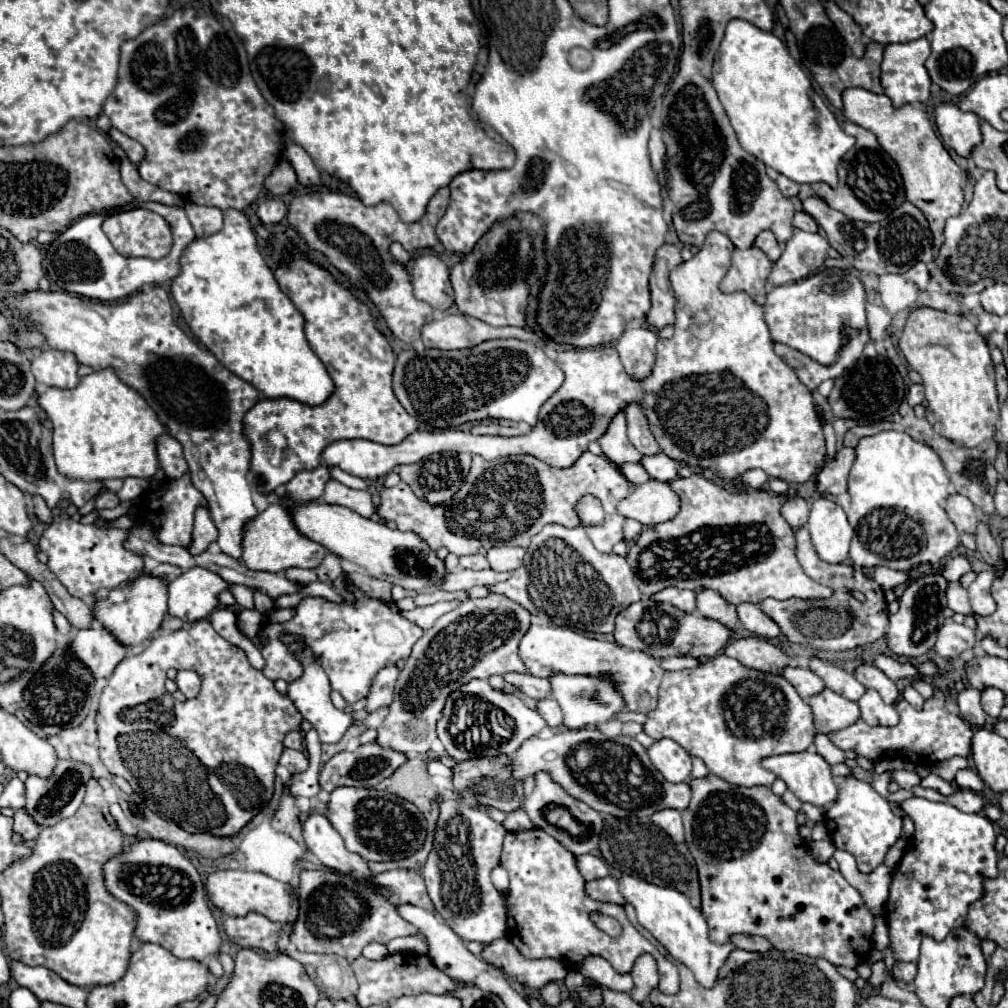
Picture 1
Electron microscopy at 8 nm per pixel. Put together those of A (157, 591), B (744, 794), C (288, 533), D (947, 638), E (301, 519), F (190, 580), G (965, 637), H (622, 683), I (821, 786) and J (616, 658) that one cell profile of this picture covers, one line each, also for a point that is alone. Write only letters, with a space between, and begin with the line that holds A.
A
B
C
D G
E
F
H J
I

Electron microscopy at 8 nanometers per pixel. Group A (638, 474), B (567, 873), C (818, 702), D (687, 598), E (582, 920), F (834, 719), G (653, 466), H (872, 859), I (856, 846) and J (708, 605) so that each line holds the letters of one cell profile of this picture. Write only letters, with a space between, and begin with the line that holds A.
A
B E
C F
D
G
H I
J

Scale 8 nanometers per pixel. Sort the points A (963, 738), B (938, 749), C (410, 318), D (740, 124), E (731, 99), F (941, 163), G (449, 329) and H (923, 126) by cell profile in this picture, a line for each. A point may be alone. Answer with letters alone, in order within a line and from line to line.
A B
C
D E
F H
G

